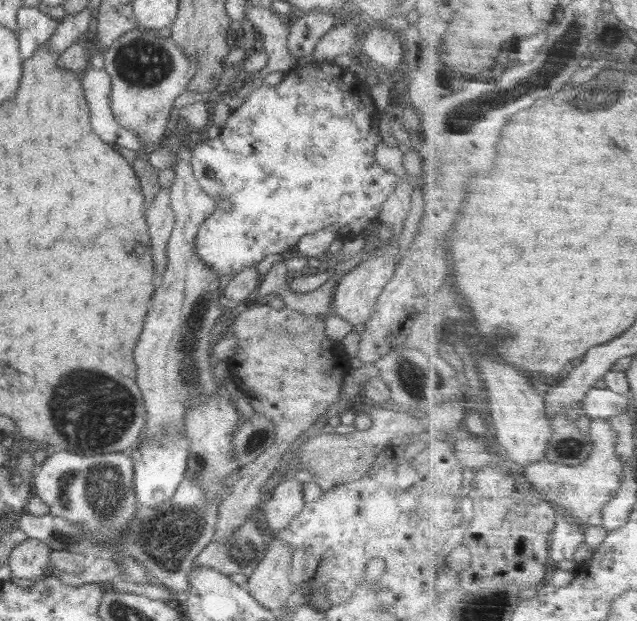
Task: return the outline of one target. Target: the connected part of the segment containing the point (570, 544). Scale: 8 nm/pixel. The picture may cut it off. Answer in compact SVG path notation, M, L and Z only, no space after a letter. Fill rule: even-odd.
M560 522L551 542L551 558L560 560L574 560L574 554L582 542L586 542L587 534L580 525L568 522Z

